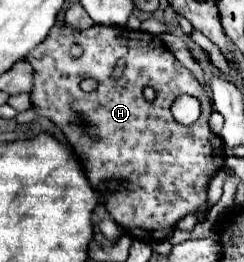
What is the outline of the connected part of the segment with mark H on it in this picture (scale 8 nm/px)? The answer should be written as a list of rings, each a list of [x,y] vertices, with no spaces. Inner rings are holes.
[[[56,23],[52,27],[52,33],[48,33],[46,41],[40,43],[32,53],[28,53],[28,63],[34,69],[34,89],[32,89],[32,101],[34,111],[40,117],[48,117],[54,125],[60,127],[66,141],[72,145],[72,149],[78,153],[80,163],[94,185],[96,191],[106,193],[104,195],[104,207],[112,215],[112,219],[126,229],[126,233],[138,241],[144,243],[158,243],[170,237],[176,223],[186,217],[188,213],[204,215],[208,209],[208,181],[212,175],[220,171],[224,165],[224,149],[222,139],[216,137],[208,129],[208,117],[212,113],[208,95],[200,81],[182,67],[174,55],[164,47],[164,43],[150,33],[132,31],[126,27],[108,27],[108,25],[92,25],[86,31],[72,29],[68,23]],[[78,43],[84,53],[80,59],[70,57],[70,47]],[[126,57],[126,65],[120,77],[114,77],[114,67],[118,61]],[[82,79],[96,79],[100,87],[92,93],[84,93],[80,89]],[[144,87],[152,87],[156,91],[154,103],[146,101],[142,95]],[[190,93],[200,99],[202,103],[202,115],[194,125],[180,125],[174,121],[170,113],[170,105],[176,95]],[[110,181],[118,181],[118,185],[108,191]]]

